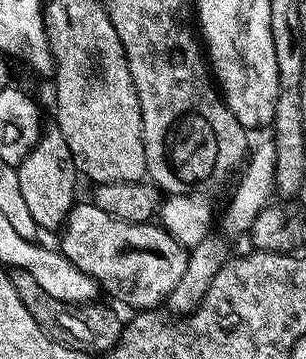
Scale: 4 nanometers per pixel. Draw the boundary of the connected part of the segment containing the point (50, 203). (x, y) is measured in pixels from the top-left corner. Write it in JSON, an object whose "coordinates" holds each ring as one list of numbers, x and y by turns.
{"coordinates":[[55,127,45,128,38,144,26,154,23,161,16,166,16,170,26,208,30,210,30,215,34,215,36,226,41,230,59,230,72,206,78,201,76,196,78,170,70,155,70,147,66,147,66,139,62,139,62,131]]}

